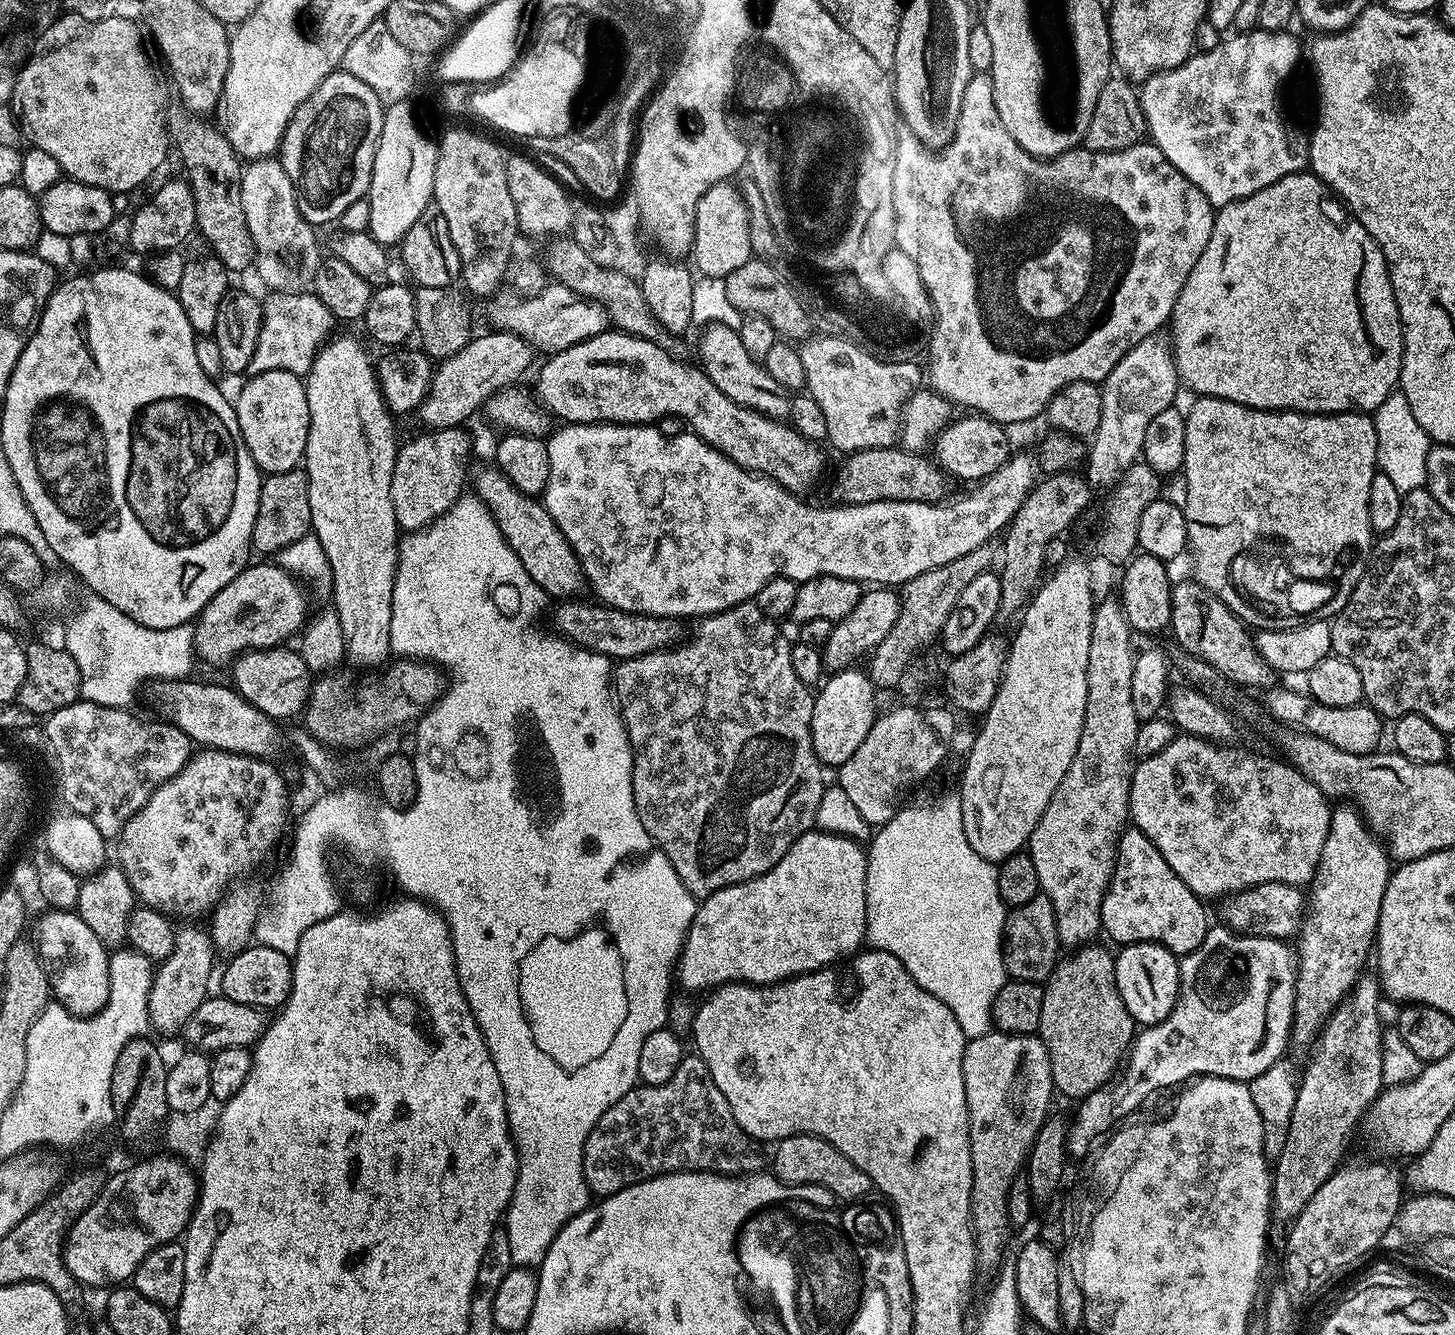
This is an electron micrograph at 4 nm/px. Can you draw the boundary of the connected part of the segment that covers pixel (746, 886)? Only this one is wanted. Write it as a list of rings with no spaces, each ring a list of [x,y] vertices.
[[[813,830],[802,834],[782,854],[782,858],[766,874],[758,878],[750,878],[746,882],[738,882],[734,886],[726,886],[714,894],[703,897],[699,901],[692,925],[688,928],[688,936],[684,939],[684,947],[680,949],[678,961],[678,980],[685,984],[692,992],[700,992],[703,988],[715,989],[721,984],[743,982],[746,984],[779,984],[782,980],[790,980],[793,976],[801,976],[804,972],[817,972],[819,968],[826,968],[859,951],[865,943],[866,937],[866,866],[868,865],[867,851],[850,836],[842,836],[834,832]]]

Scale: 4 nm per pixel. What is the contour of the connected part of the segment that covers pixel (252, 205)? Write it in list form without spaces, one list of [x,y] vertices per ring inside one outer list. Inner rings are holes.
[[[265,158],[245,163],[238,179],[242,214],[246,214],[246,226],[254,249],[254,269],[261,282],[268,290],[305,291],[312,283],[322,253],[316,245],[317,229],[302,218],[298,210],[290,174],[286,174],[279,159]]]

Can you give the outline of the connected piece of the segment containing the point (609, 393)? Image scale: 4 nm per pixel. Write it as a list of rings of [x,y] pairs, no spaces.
[[[605,330],[599,332],[597,336],[592,336],[589,340],[578,342],[574,346],[570,346],[561,352],[551,353],[547,357],[548,360],[540,368],[540,377],[536,380],[535,391],[538,393],[538,400],[541,405],[553,417],[556,416],[560,422],[570,424],[643,424],[652,426],[659,422],[663,416],[681,416],[684,419],[685,425],[695,435],[701,436],[710,447],[717,448],[726,458],[730,458],[738,466],[742,466],[748,472],[755,472],[770,477],[774,482],[778,482],[787,492],[797,494],[808,494],[812,487],[819,482],[824,476],[824,452],[819,443],[815,440],[807,440],[802,434],[798,434],[792,429],[791,423],[774,420],[771,416],[763,416],[761,412],[755,412],[753,408],[747,408],[741,404],[736,404],[730,398],[726,398],[726,394],[722,394],[722,390],[718,390],[718,386],[714,386],[714,382],[710,382],[710,378],[706,378],[706,374],[695,363],[683,364],[680,360],[675,360],[666,349],[663,348],[663,343],[654,340],[643,340],[640,336],[630,336],[626,332],[619,330]]]

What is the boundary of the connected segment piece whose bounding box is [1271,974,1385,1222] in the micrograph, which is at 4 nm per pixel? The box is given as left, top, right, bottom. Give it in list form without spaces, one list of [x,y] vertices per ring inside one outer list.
[[[1368,975],[1357,979],[1355,988],[1320,1029],[1304,1077],[1299,1077],[1294,1114],[1290,1114],[1290,1130],[1286,1130],[1286,1146],[1282,1146],[1271,1169],[1275,1219],[1295,1220],[1306,1202],[1314,1198],[1318,1186],[1330,1179],[1341,1163],[1340,1154],[1348,1142],[1348,1135],[1355,1126],[1357,1129],[1385,1087],[1380,1042],[1382,989],[1379,979]]]

